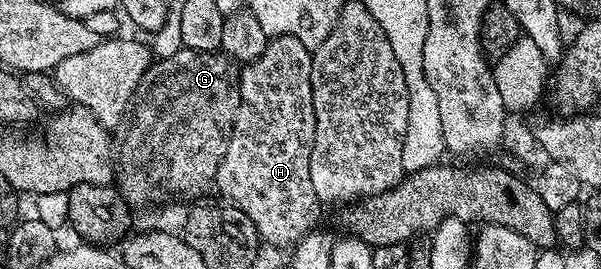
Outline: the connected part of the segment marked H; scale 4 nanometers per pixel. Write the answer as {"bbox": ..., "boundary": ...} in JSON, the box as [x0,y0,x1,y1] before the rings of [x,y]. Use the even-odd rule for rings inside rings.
{"bbox":[215,35,319,249],"boundary":[[[279,35],[268,40],[266,48],[257,60],[246,63],[240,68],[241,104],[237,110],[235,125],[231,133],[231,141],[227,145],[227,153],[219,165],[215,180],[215,187],[218,187],[218,189],[229,198],[226,200],[228,200],[232,206],[240,209],[247,217],[251,217],[253,227],[257,230],[260,242],[280,249],[286,249],[286,247],[288,247],[288,249],[292,248],[318,226],[316,223],[319,204],[317,202],[315,189],[311,185],[311,149],[315,145],[315,109],[313,108],[313,98],[311,97],[312,60],[313,52],[307,45],[303,45],[303,41],[299,41],[290,35]]]}

